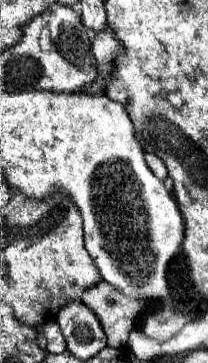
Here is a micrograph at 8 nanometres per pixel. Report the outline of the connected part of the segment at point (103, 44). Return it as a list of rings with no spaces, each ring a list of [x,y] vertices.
[[[106,28],[104,32],[98,32],[92,38],[92,52],[98,62],[98,82],[92,86],[86,86],[84,92],[104,92],[104,84],[112,74],[112,60],[120,50],[122,46],[114,42],[114,34],[110,28]]]

